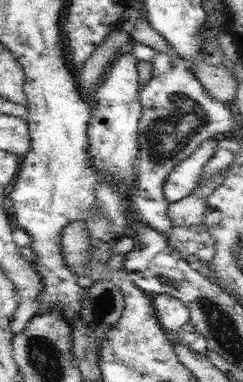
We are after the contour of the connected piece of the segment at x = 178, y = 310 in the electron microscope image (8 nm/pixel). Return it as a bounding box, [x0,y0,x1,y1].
[152,294,190,340]

